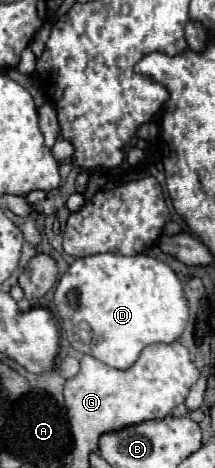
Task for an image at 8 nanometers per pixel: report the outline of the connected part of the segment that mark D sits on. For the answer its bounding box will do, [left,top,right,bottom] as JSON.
[53,253,189,369]

